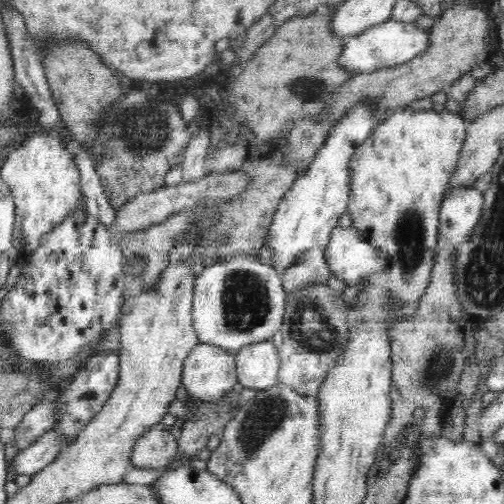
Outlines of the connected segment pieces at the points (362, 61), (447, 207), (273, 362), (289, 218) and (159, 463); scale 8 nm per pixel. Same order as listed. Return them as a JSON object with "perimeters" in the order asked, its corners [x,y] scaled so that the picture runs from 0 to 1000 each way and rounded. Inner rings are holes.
{"perimeters":[[[[776,36],[712,69],[687,73],[681,99],[667,117],[667,133],[675,141],[718,151],[726,145],[742,145],[756,137],[774,137],[804,127],[841,103],[849,67],[853,67],[853,58],[841,58],[825,46],[802,46]]],[[[905,371],[883,389],[871,419],[871,472],[899,488],[925,482],[956,425],[960,383],[942,371]]],[[[540,675],[496,681],[466,698],[472,758],[508,776],[552,760],[556,708]]],[[[714,206],[655,258],[653,274],[639,288],[627,313],[615,323],[605,345],[583,359],[542,423],[536,448],[530,452],[526,484],[538,496],[538,526],[556,540],[587,524],[615,494],[645,492],[657,456],[671,446],[675,429],[687,423],[692,355],[688,325],[694,323],[704,294],[726,282],[728,270],[746,248],[742,216],[736,206]]],[[[321,839],[300,849],[268,877],[260,895],[260,925],[274,931],[335,929],[353,893],[351,873],[337,849]]]]}

